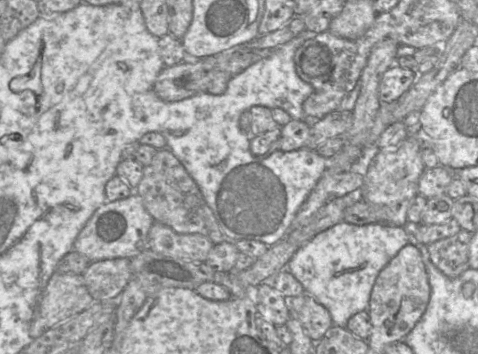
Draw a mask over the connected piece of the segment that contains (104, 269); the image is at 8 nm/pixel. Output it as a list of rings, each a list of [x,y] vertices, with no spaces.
[[[116,257],[92,261],[82,273],[95,301],[116,301],[132,278],[130,258]]]

